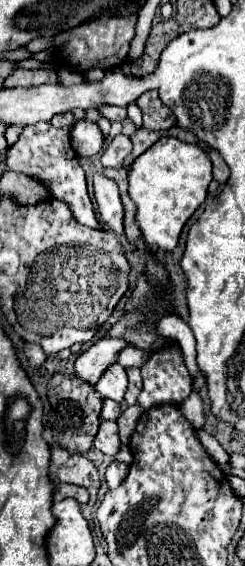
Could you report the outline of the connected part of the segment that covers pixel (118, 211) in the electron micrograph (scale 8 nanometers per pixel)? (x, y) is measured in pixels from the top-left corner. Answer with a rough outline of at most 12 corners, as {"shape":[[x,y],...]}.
{"shape":[[94,175],[94,197],[100,217],[124,235],[124,205],[118,185]]}

